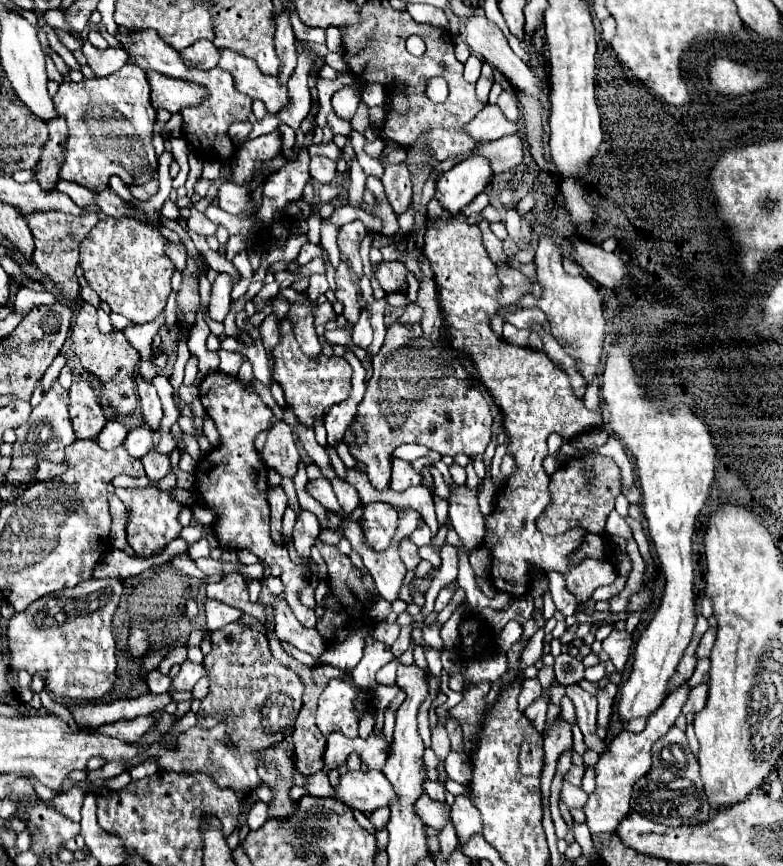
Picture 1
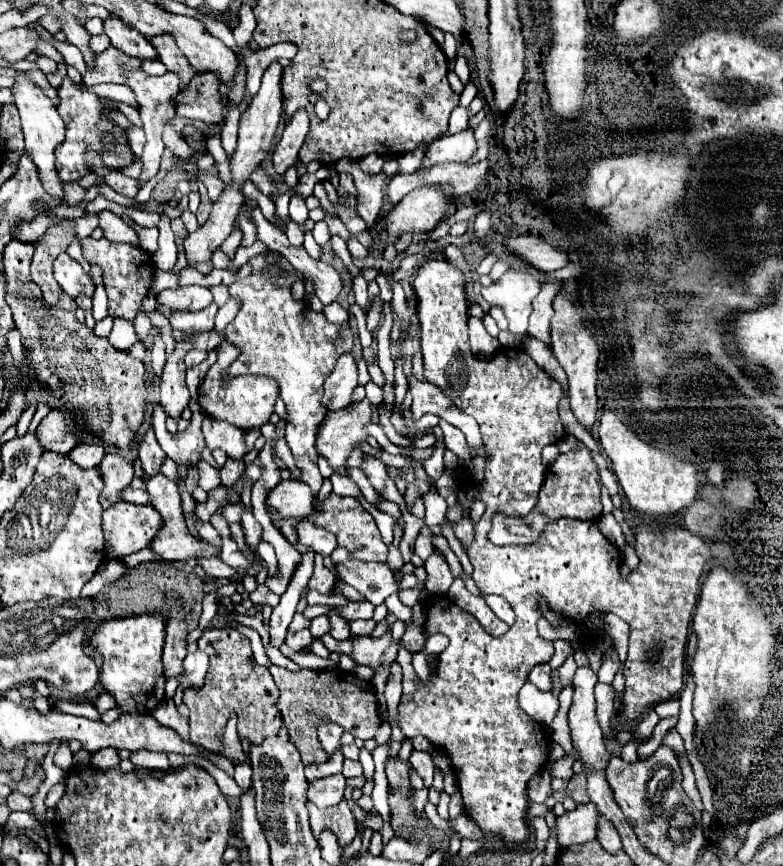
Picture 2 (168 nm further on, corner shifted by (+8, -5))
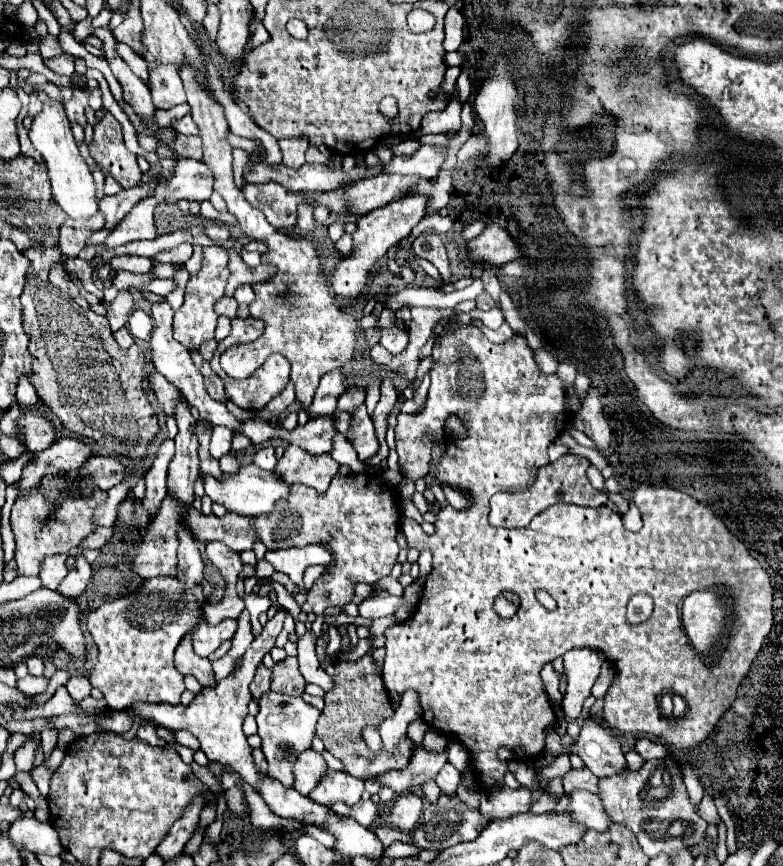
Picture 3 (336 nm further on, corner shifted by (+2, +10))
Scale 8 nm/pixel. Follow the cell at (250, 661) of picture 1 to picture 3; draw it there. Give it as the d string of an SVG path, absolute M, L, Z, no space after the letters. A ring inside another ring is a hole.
M259 664L259 666L257 666L255 678L253 678L253 684L251 684L253 700L259 700L265 692L271 690L271 674L273 674L273 670L267 668L265 664Z

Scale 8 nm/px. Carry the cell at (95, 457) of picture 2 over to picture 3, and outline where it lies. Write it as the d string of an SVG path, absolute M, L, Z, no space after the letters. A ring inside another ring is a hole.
M59 438L51 448L37 452L37 460L25 466L19 492L33 488L45 474L55 476L79 470L91 454L93 454L91 444L79 438Z

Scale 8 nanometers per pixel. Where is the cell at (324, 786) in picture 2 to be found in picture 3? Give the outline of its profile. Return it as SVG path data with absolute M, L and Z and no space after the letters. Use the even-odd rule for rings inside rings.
M315 750L301 752L301 756L297 758L297 764L293 766L297 792L307 796L311 790L317 788L321 778L327 776L327 770L329 770L329 766L319 752L315 752Z

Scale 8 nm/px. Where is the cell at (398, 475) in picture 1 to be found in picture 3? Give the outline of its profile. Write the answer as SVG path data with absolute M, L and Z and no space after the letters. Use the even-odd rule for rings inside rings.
M361 406L351 416L353 416L353 424L351 424L351 430L349 430L347 438L355 446L355 450L359 454L359 460L373 458L379 452L379 442L377 442L373 420L369 418L365 406Z

